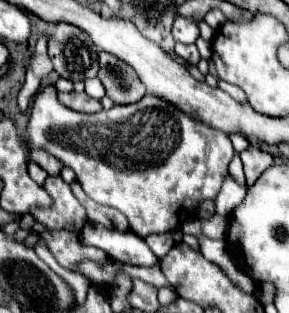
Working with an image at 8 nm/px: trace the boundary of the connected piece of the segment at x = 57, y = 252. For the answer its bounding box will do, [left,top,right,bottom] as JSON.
[25,230,107,272]

